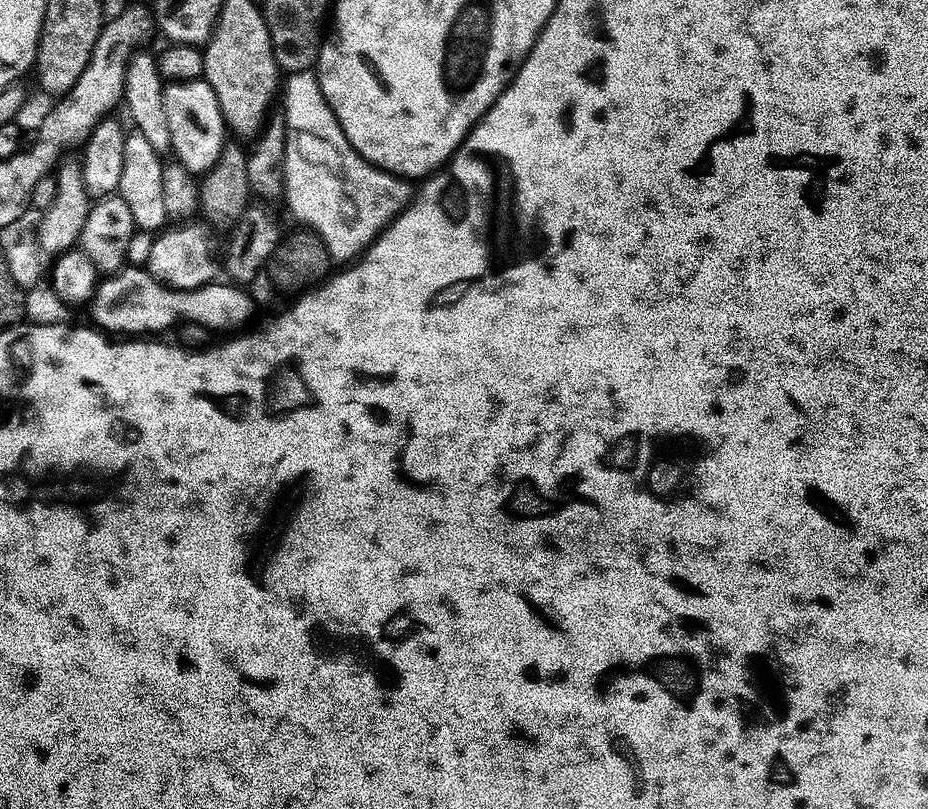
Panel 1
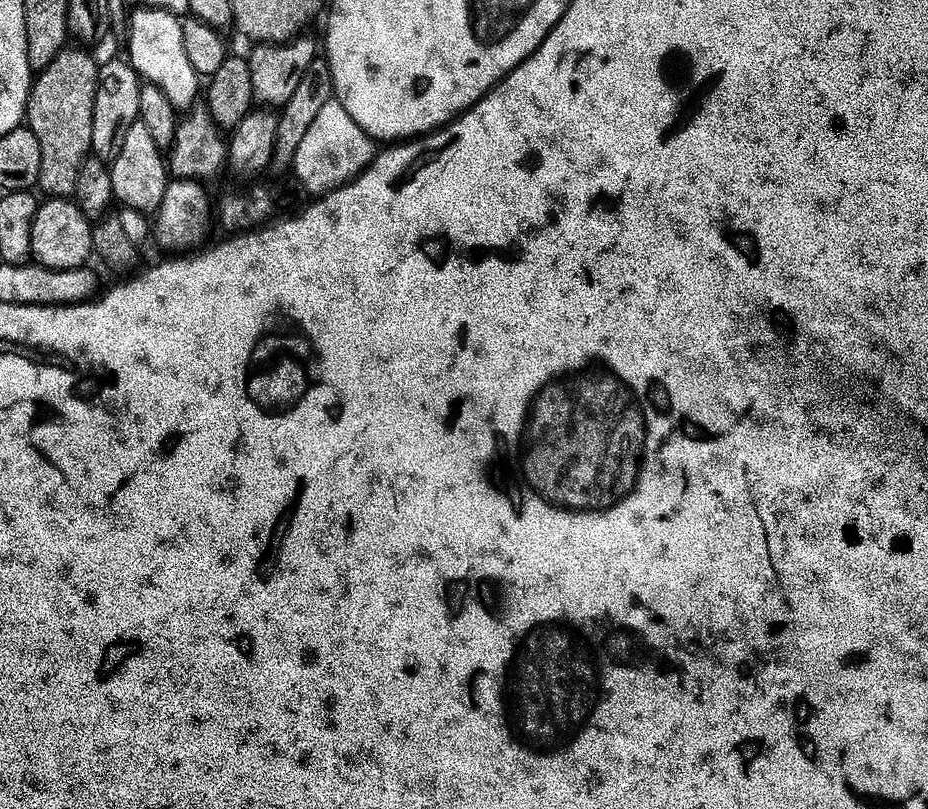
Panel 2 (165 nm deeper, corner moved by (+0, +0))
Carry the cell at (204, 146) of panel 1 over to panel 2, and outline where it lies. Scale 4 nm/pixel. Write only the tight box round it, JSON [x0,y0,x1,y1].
[126,7,202,110]

